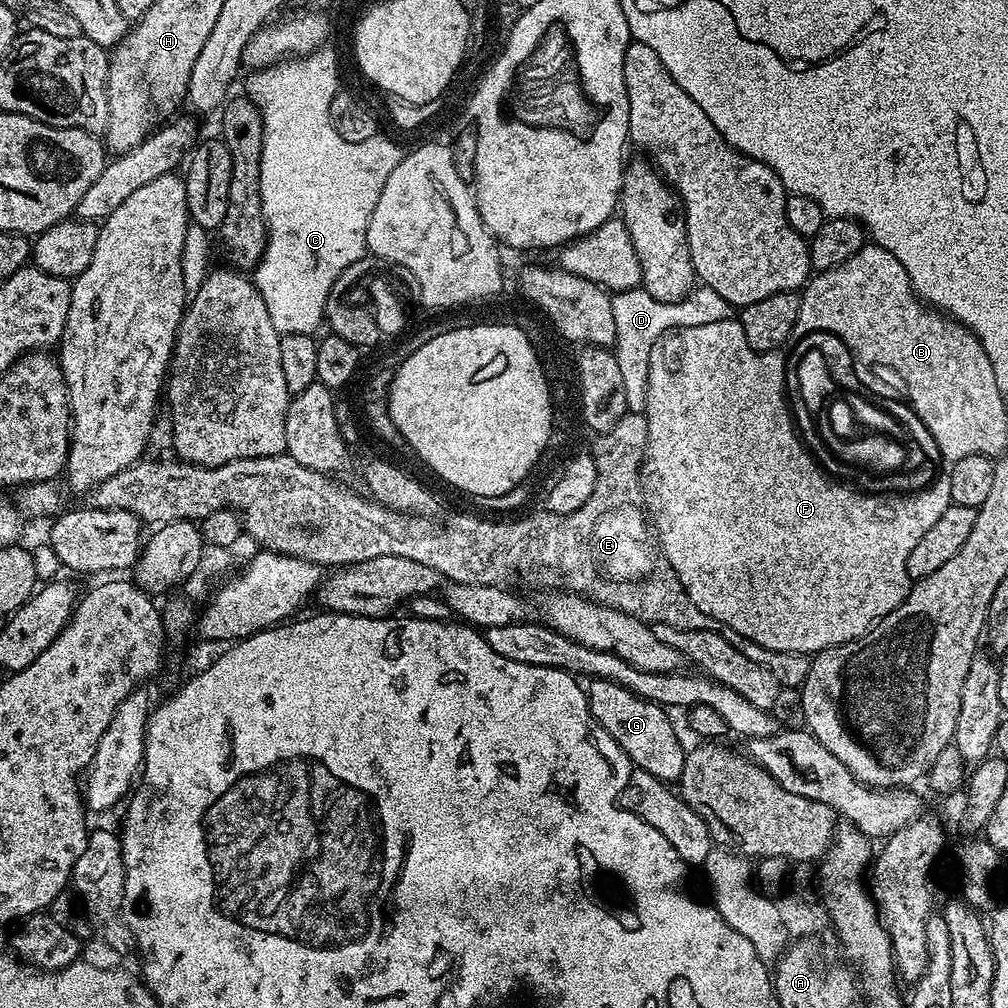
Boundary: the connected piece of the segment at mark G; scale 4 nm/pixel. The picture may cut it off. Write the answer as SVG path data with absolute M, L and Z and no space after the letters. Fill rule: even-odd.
M609 680L591 681L587 685L588 705L595 718L618 742L618 746L628 755L635 767L646 770L646 774L654 774L654 778L665 782L679 781L684 765L686 744L680 741L676 728L667 711L660 705L636 696L630 690L618 686Z

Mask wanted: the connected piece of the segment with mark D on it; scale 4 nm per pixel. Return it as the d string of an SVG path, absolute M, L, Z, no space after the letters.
M703 286L693 288L692 293L678 302L658 302L643 287L617 292L611 297L615 333L614 355L622 373L622 383L626 386L626 406L628 411L643 413L646 406L646 386L650 370L650 352L667 332L690 326L706 326L706 322L722 322L733 315L732 305L722 298L722 294Z

